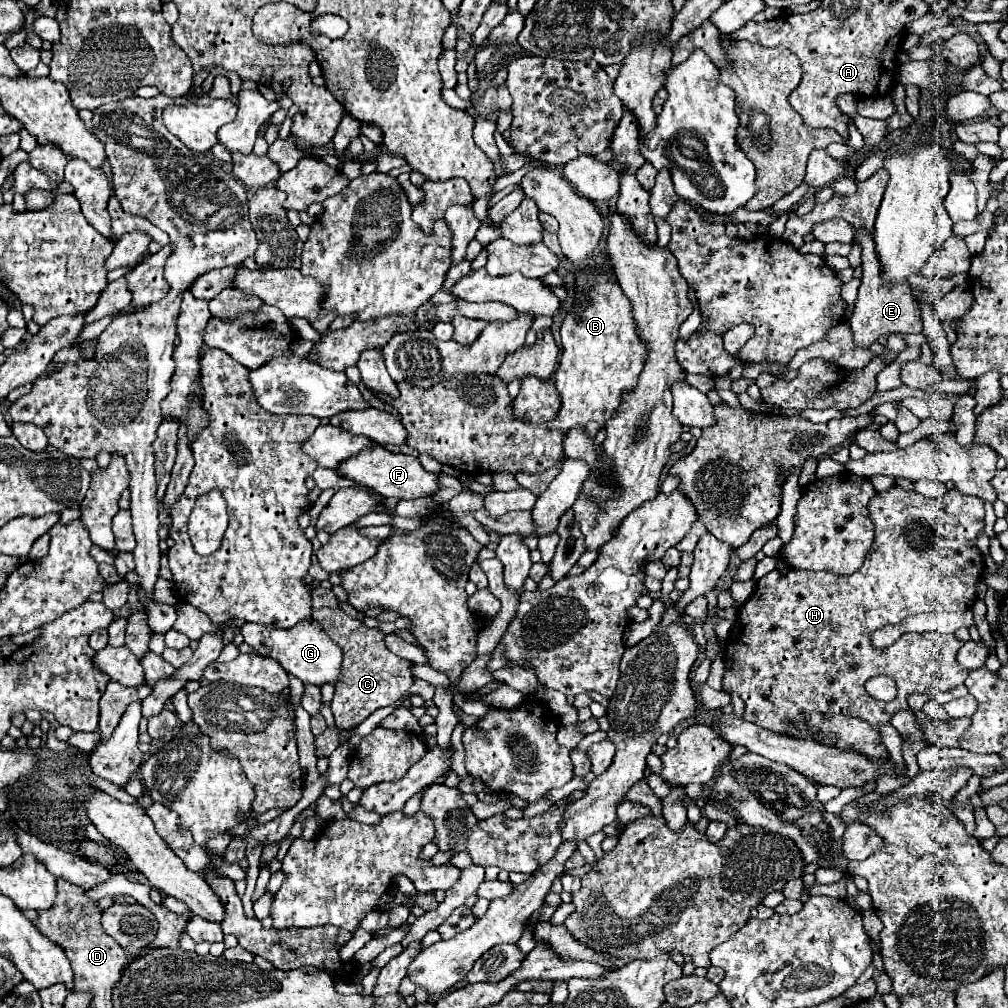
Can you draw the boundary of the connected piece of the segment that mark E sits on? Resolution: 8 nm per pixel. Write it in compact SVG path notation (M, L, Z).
M856 231L858 239L862 243L864 255L862 255L862 285L858 289L858 297L854 303L854 311L852 317L848 319L850 329L852 329L852 337L856 347L870 347L876 339L880 339L882 335L890 335L890 333L920 333L922 331L922 319L920 319L920 307L912 297L912 289L908 283L898 283L892 289L886 289L882 279L880 279L880 263L876 259L876 251L874 251L874 239L872 235L864 235L862 231Z

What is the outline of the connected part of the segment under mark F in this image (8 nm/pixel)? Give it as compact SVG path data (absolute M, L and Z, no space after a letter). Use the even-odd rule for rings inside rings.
M372 443L372 447L366 447L366 451L360 451L354 455L354 459L346 459L342 467L336 469L340 475L376 489L384 497L400 497L400 499L416 499L424 495L432 495L438 489L436 475L428 473L420 461L412 455L402 455L402 453L390 453L378 443Z

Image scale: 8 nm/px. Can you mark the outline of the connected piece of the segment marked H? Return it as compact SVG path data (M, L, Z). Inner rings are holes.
M892 487L886 493L878 493L868 509L876 537L872 557L866 557L856 573L844 577L826 571L790 569L788 575L782 575L774 569L756 581L754 593L744 605L740 605L724 647L722 689L740 695L746 705L746 721L754 721L756 725L778 731L780 735L794 735L796 739L812 741L814 735L806 735L806 731L790 731L782 719L806 719L806 715L814 713L858 715L880 731L882 725L890 723L894 713L908 709L908 697L912 693L932 697L934 691L952 691L964 683L968 673L956 661L956 653L964 643L954 635L904 633L894 645L878 649L872 645L872 633L884 625L902 623L916 613L944 611L946 603L948 611L970 609L974 605L974 585L982 575L982 553L972 549L972 539L976 539L984 527L982 499L950 489L942 501L936 501L914 491ZM876 675L888 675L896 681L898 695L894 701L876 701L866 693L864 683Z

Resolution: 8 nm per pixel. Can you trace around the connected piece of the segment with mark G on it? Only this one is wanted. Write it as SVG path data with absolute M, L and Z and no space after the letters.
M258 623L242 625L244 641L260 655L276 659L290 675L298 677L302 683L312 683L322 687L324 683L336 683L342 665L340 647L320 629L318 623L298 623L292 629L262 627Z

